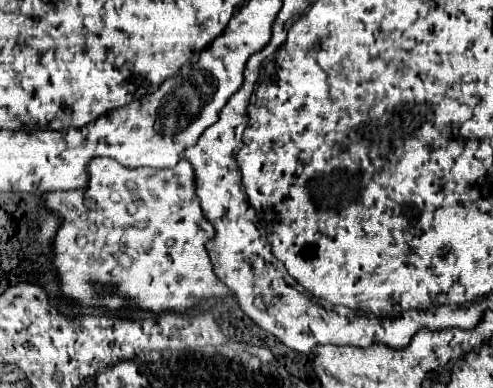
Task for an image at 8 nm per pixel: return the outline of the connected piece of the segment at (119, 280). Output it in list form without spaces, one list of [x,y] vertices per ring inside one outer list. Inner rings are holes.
[[[94,158],[88,168],[90,184],[86,186],[86,190],[44,194],[46,206],[64,220],[54,238],[54,266],[62,282],[62,292],[66,296],[74,298],[80,304],[106,306],[108,310],[138,306],[150,312],[184,312],[198,302],[196,296],[222,298],[228,294],[228,288],[214,274],[206,250],[206,240],[214,236],[214,228],[202,216],[196,196],[194,170],[188,160],[182,158],[172,170],[130,170],[110,158]]]

